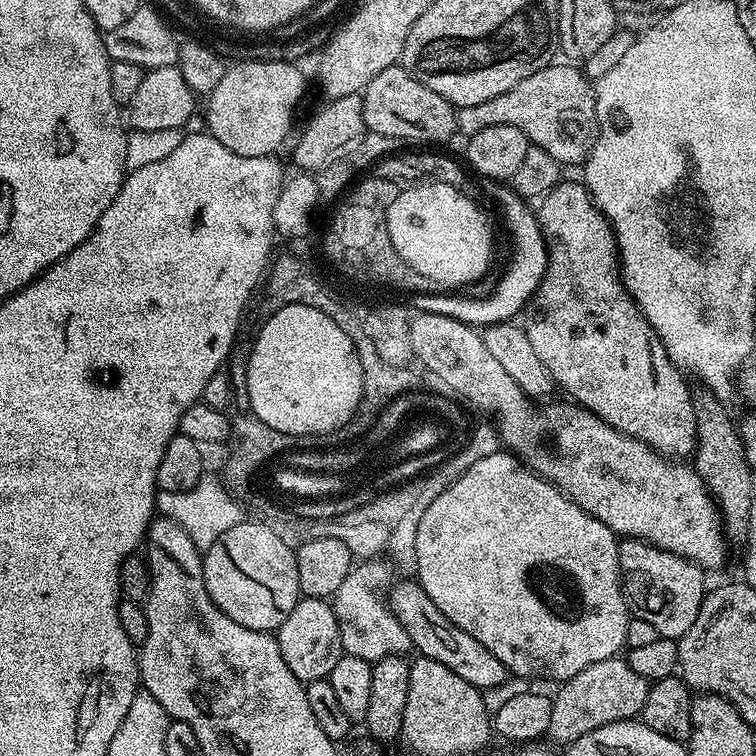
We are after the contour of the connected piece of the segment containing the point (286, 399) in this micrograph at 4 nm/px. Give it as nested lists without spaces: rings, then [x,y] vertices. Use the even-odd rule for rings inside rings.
[[[307,302],[282,306],[277,312],[271,313],[265,320],[268,321],[261,326],[260,333],[258,331],[255,333],[252,351],[248,353],[246,390],[249,391],[249,396],[246,399],[246,404],[251,415],[258,417],[262,422],[266,422],[266,426],[274,426],[274,430],[282,430],[282,434],[290,434],[294,438],[300,438],[300,436],[324,436],[327,432],[334,431],[335,428],[340,430],[351,423],[359,406],[359,400],[363,396],[363,370],[354,342],[348,337],[346,330],[342,330],[342,326],[338,326],[338,322],[334,322],[334,318],[327,316],[322,309],[310,306]]]

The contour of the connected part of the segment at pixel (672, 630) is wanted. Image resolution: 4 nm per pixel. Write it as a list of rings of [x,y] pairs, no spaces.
[[[624,538],[620,545],[620,578],[624,585],[624,599],[631,615],[642,622],[650,622],[665,640],[679,641],[694,626],[698,610],[706,595],[705,569],[678,554],[655,548],[644,540]]]

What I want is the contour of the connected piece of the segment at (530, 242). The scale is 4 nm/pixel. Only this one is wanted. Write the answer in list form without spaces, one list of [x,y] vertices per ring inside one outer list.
[[[482,178],[480,188],[492,200],[495,200],[508,229],[512,230],[512,240],[516,243],[516,253],[512,256],[512,262],[508,263],[504,274],[497,282],[492,291],[485,296],[471,296],[464,294],[464,304],[496,304],[496,300],[504,300],[500,304],[500,316],[492,312],[492,324],[507,323],[516,316],[516,292],[525,298],[531,297],[540,284],[544,272],[548,268],[548,241],[545,239],[544,231],[540,228],[540,221],[533,205],[525,201],[524,197],[517,196],[512,186],[505,181]]]

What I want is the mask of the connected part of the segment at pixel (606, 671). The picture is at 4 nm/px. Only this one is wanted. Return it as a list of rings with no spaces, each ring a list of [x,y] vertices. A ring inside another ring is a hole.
[[[624,658],[594,662],[594,666],[578,670],[578,674],[563,681],[557,687],[560,689],[552,696],[552,713],[547,739],[553,745],[567,746],[582,738],[582,734],[590,734],[590,730],[598,730],[619,720],[637,719],[642,706],[646,706],[649,687],[650,682],[642,678],[642,674],[630,670],[627,659]]]

